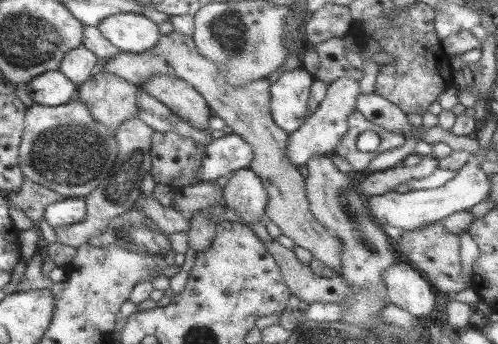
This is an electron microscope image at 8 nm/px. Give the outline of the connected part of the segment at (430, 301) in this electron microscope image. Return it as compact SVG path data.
M398 261L397 265L388 267L384 272L386 286L388 287L388 301L397 305L411 315L426 321L435 311L437 297L431 285L415 271L409 264Z

